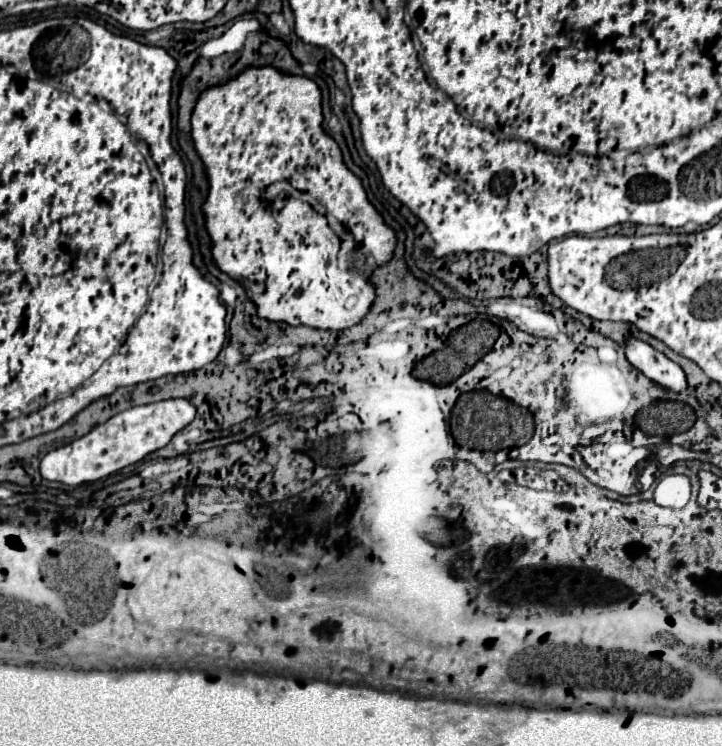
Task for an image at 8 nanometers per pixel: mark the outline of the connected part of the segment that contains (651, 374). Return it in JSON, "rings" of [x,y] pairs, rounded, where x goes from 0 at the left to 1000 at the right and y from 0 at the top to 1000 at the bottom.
{"rings":[[[870,454],[867,457],[867,481],[875,492],[881,492],[886,500],[892,500],[900,511],[931,521],[931,524],[950,524],[953,513],[947,505],[947,497],[928,484],[917,471],[906,468],[889,454]]]}

